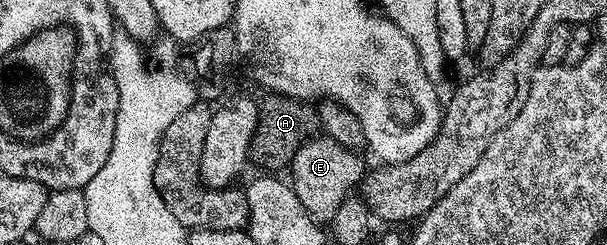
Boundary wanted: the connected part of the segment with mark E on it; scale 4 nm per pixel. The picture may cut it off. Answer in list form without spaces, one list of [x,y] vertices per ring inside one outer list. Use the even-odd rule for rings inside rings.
[[[313,137],[300,146],[298,153],[294,153],[290,164],[290,186],[298,201],[302,201],[302,209],[306,209],[306,213],[310,213],[310,217],[317,223],[331,224],[334,213],[338,213],[338,205],[342,205],[345,197],[355,192],[365,178],[366,170],[360,158],[357,152],[327,137]]]

